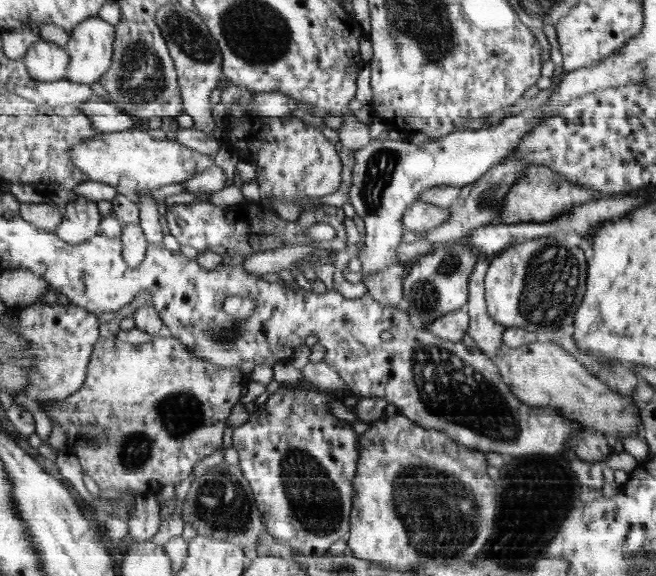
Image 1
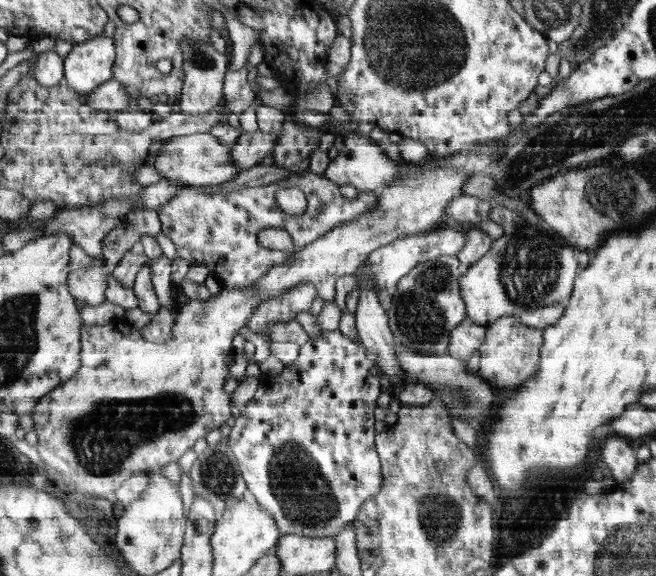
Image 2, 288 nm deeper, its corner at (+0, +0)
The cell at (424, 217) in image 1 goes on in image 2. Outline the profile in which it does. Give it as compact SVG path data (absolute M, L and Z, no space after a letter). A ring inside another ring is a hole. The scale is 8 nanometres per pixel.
M457 196L445 212L445 220L449 222L459 222L459 224L473 224L477 226L483 220L489 220L489 212L491 212L493 204L481 198L473 198L473 196Z

